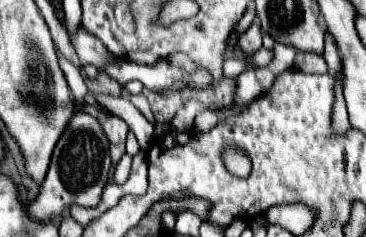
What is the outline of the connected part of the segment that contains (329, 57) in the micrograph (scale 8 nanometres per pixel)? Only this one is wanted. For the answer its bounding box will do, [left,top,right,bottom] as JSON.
[324,34,340,74]

